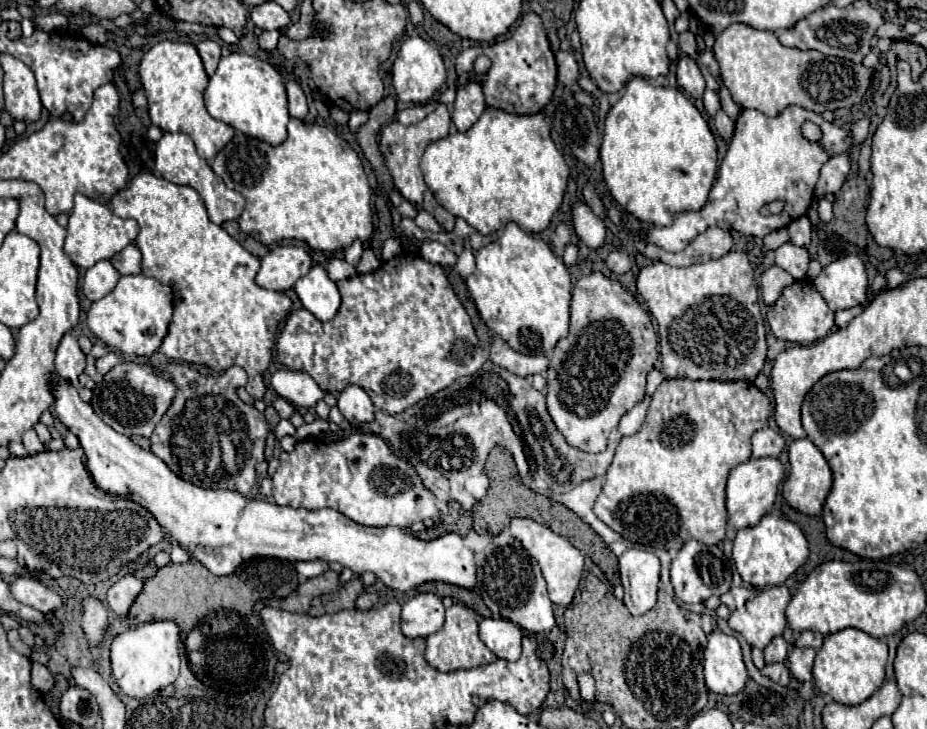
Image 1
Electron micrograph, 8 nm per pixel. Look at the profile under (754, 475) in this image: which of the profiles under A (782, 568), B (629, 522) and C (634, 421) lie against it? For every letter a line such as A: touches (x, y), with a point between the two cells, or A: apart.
A: touches (755, 524)
B: touches (725, 488)
C: apart

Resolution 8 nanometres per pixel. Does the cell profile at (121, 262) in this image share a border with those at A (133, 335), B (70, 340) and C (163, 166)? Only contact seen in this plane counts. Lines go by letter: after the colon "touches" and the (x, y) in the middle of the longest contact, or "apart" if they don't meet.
A: touches (131, 274)
B: apart
C: apart

